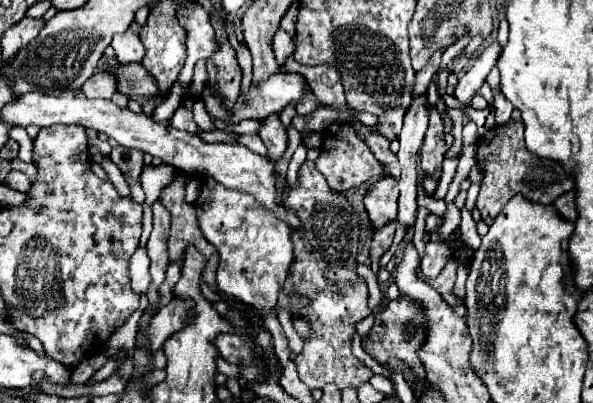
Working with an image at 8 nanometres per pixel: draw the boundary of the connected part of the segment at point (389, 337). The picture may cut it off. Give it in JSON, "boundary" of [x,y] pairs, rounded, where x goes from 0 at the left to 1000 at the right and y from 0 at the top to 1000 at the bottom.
{"boundary":[[[678,732],[668,747],[654,752],[651,777],[634,782],[631,811],[610,846],[610,856],[614,856],[610,866],[624,886],[631,886],[644,911],[678,926],[681,940],[688,945],[688,955],[698,960],[698,950],[715,950],[715,926],[718,926],[712,916],[712,896],[705,891],[705,866],[712,866],[712,846],[718,846],[718,777],[712,777],[712,767],[705,767],[705,757],[698,757],[698,747],[691,747]]]}

